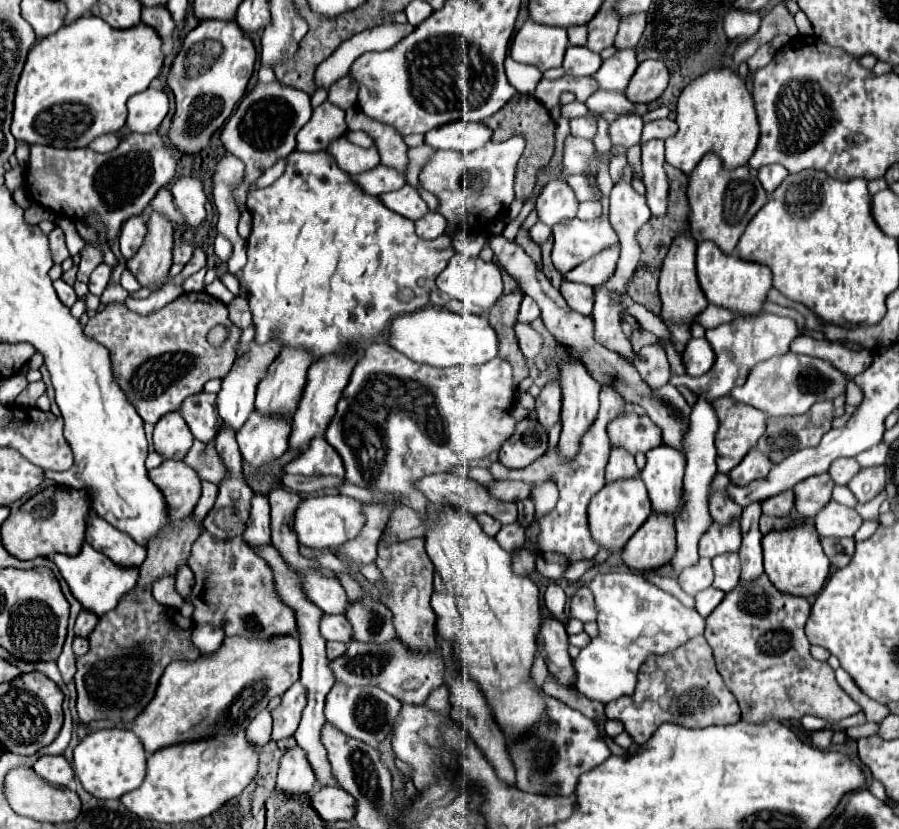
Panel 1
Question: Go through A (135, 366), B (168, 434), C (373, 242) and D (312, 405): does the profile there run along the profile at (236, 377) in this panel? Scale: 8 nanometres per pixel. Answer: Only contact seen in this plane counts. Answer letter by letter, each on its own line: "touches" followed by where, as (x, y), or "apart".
A: touches (229, 370)
B: apart
C: touches (263, 343)
D: apart

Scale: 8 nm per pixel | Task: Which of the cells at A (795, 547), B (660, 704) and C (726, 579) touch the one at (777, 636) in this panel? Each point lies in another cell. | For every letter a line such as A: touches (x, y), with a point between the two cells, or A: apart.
A: touches (780, 590)
B: touches (722, 677)
C: touches (733, 588)

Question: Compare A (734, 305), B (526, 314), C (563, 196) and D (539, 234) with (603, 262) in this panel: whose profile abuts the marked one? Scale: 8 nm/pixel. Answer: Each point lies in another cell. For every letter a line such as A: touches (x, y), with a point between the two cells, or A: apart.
A: apart
B: apart
C: apart
D: apart

